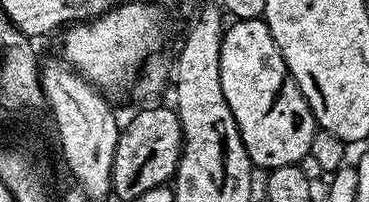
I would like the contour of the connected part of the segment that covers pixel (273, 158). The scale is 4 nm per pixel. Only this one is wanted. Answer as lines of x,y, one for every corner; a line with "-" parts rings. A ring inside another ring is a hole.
263,17
259,18
241,18
233,21
231,25
224,31
224,39
220,45
220,75
222,76
222,96
226,96
226,104
230,108
230,112
234,112
234,120
238,124
238,132
242,136
242,144
246,148
246,152
250,156
253,167
260,168
264,166
265,171
274,168
282,168
283,166
294,166
303,163
310,155
310,144
314,140
317,132
316,118
312,114
312,110
308,107
308,101
302,96
302,92
298,88
298,84
293,80
292,75
288,72
288,65
282,56
282,52
278,48
278,44
274,40
274,36
270,32
270,28
264,23

